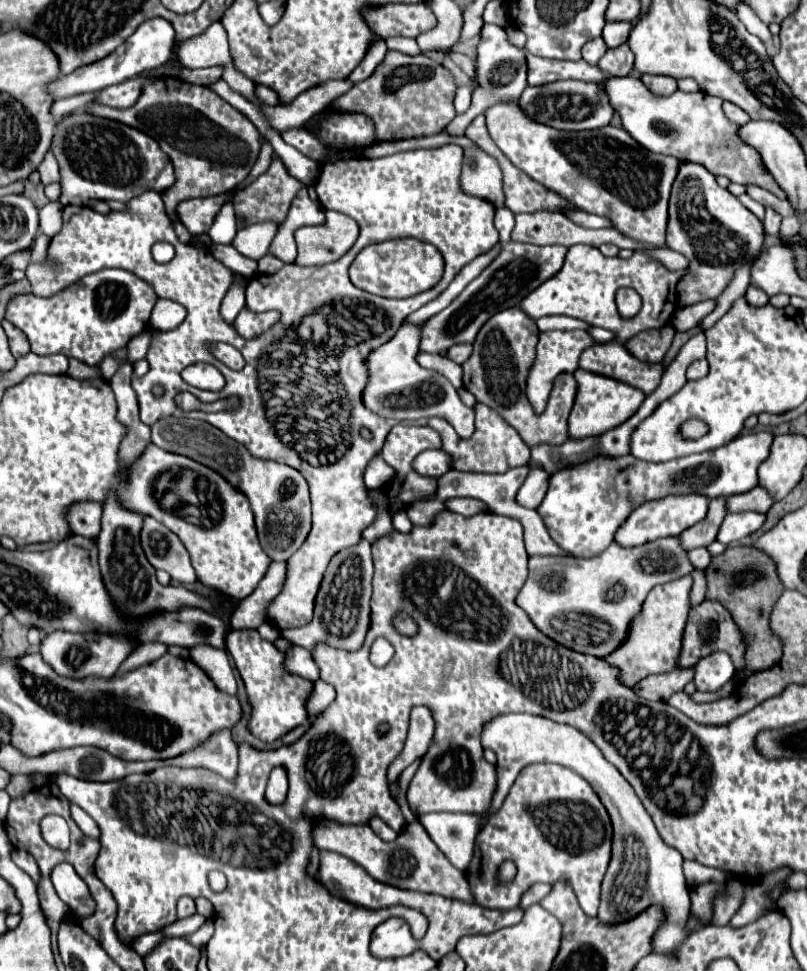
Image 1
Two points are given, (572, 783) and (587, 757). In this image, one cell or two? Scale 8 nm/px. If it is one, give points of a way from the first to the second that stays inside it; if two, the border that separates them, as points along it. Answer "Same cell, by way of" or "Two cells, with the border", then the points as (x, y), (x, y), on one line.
Two cells, with the border (519, 774), (526, 766), (537, 763), (554, 763), (570, 767), (580, 774), (584, 780), (587, 780), (588, 784), (596, 791), (612, 821)

